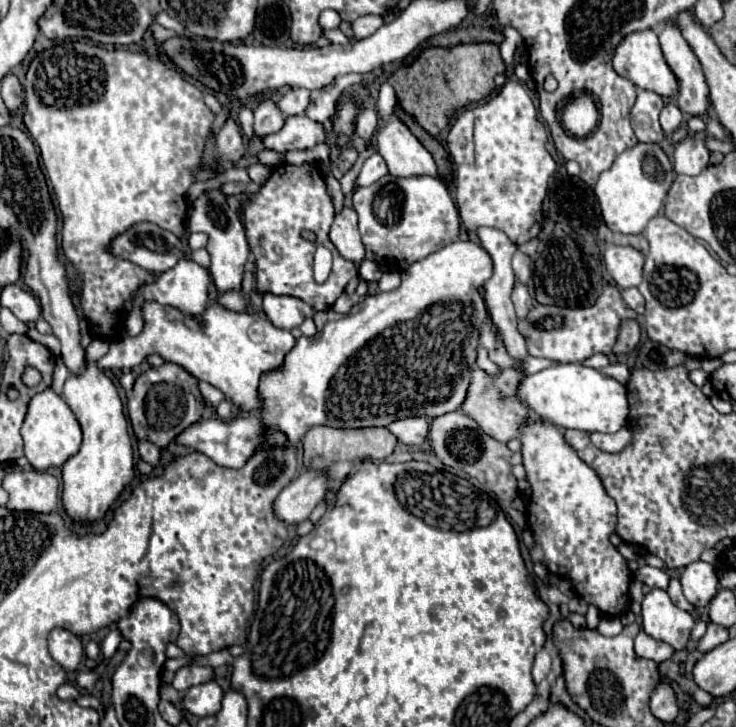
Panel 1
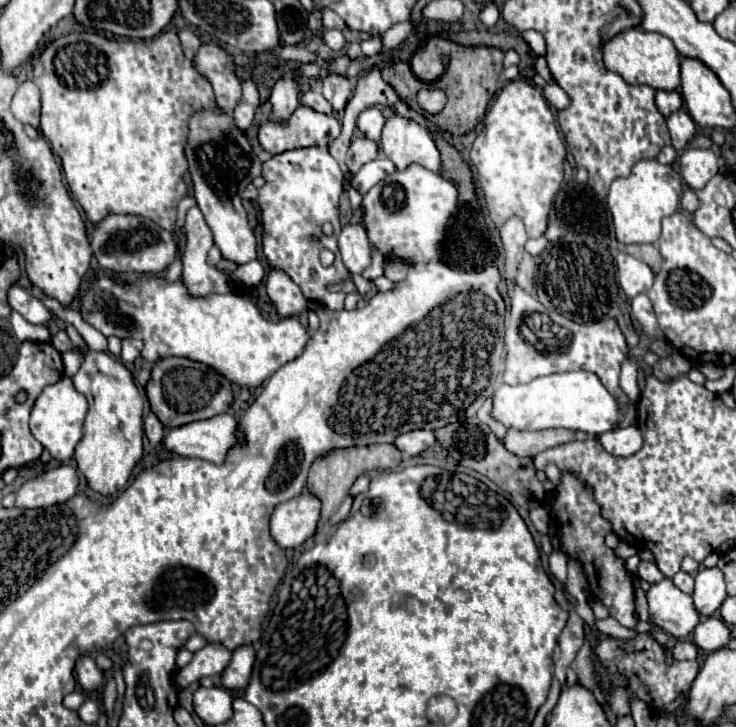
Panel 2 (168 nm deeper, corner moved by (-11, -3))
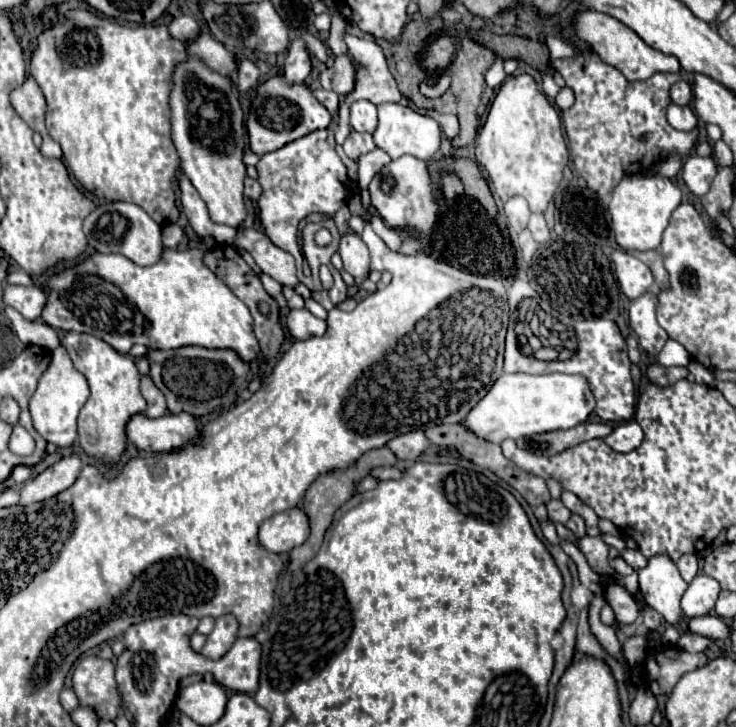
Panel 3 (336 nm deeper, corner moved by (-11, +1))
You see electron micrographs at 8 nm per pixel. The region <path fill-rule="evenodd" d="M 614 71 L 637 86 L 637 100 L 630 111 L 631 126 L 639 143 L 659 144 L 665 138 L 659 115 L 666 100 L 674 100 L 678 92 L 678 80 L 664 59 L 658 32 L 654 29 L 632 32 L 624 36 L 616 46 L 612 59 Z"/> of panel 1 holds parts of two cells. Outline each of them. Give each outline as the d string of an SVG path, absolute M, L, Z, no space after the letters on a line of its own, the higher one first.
M654 29L632 32L624 36L616 46L612 59L614 71L623 78L628 78L639 89L651 90L665 100L674 100L678 92L678 80L664 59L658 32Z
M637 89L637 100L630 114L631 126L639 143L659 144L665 138L659 122L659 115L665 103L666 100L656 92Z

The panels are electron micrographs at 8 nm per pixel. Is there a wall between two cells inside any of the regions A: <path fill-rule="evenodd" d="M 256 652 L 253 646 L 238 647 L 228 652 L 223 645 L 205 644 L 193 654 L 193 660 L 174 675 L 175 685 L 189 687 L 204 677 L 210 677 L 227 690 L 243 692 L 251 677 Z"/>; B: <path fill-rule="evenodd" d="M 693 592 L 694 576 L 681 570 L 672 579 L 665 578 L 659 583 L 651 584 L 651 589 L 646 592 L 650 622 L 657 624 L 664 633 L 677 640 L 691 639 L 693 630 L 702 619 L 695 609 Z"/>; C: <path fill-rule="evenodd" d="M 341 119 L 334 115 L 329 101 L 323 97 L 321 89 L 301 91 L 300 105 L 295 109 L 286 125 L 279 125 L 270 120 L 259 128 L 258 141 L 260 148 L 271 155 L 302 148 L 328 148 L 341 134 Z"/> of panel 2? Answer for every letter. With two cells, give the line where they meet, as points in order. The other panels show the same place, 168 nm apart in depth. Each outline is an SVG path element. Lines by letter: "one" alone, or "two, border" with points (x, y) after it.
A: two, border (232, 652), (228, 665), (222, 671), (218, 681)
B: two, border (672, 579), (671, 582), (677, 588), (691, 595)
C: two, border (300, 104), (309, 106), (319, 112), (333, 115)

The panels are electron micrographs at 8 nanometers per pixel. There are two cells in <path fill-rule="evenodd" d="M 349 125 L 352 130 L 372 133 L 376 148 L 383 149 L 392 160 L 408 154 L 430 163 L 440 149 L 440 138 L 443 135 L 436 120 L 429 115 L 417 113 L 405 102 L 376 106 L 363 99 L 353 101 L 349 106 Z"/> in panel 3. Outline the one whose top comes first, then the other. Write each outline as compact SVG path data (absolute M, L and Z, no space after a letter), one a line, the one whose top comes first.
M359 99L349 106L349 125L352 130L373 133L378 125L378 106Z
M403 102L382 103L378 106L378 125L372 134L376 148L383 149L392 160L408 154L430 163L440 149L442 133L436 120L429 115L417 113Z

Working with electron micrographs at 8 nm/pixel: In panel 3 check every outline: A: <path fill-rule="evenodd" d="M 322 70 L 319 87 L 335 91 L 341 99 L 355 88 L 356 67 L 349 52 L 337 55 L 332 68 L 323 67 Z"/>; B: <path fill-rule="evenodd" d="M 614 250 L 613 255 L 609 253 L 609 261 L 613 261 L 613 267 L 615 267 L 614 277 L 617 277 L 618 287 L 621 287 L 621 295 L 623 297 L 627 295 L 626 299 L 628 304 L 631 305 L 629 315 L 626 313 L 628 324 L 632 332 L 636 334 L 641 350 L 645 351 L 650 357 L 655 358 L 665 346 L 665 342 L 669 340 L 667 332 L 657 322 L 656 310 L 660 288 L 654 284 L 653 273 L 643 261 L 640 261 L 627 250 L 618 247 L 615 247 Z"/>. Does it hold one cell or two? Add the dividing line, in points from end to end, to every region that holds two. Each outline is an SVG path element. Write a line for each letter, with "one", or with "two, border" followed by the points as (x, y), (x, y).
A: one
B: two, border (654, 285), (641, 294), (628, 301)

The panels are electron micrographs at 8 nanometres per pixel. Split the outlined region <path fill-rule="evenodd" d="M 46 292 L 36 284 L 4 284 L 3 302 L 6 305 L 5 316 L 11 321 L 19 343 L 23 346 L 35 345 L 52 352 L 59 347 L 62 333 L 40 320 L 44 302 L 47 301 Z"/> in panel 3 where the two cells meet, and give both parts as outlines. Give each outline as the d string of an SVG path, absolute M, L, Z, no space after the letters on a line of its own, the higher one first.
M4 284L4 305L13 307L27 320L40 319L40 314L47 301L46 290L38 285L10 285Z
M6 306L4 312L11 321L13 331L21 345L35 345L47 352L52 352L59 347L61 331L52 329L49 324L44 324L40 319L27 320L13 307Z

